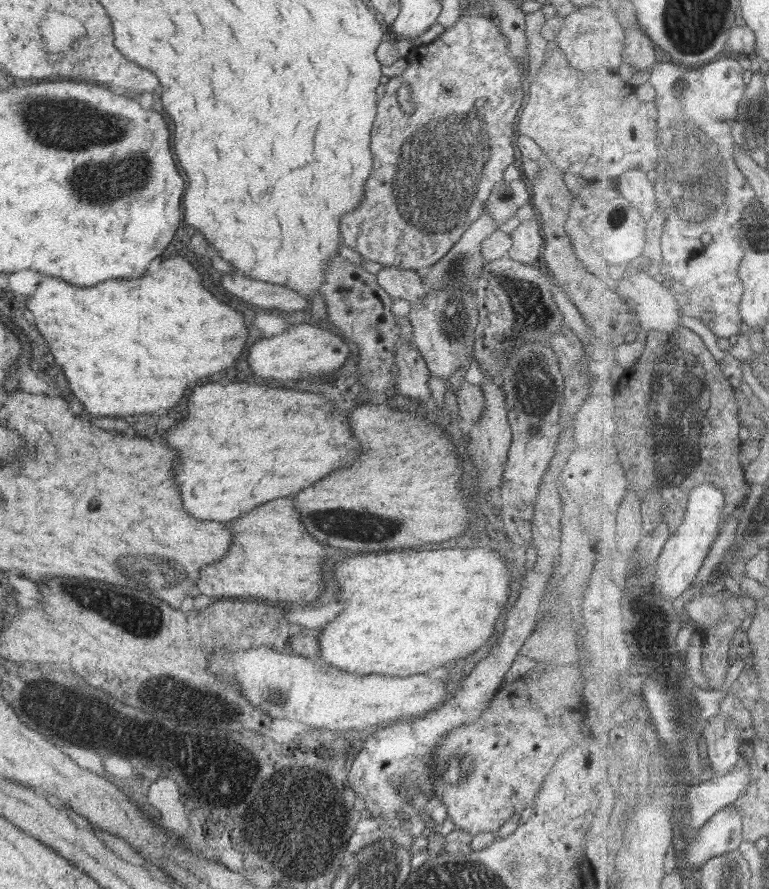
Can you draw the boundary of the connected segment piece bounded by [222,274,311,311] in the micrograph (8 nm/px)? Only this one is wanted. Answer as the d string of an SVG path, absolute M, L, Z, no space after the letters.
M242 274L224 276L222 286L224 286L224 290L232 292L236 298L242 298L244 302L250 302L260 308L308 311L311 306L311 302L306 297L298 296L298 292L290 290L290 288L250 280L248 276L242 276Z

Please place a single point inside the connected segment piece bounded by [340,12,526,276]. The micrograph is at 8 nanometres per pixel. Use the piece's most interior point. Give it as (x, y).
(448, 149)

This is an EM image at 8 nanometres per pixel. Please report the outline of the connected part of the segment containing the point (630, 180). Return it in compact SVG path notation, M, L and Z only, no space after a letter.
M627 170L620 176L621 192L629 198L648 218L654 216L660 205L658 190L644 170Z

